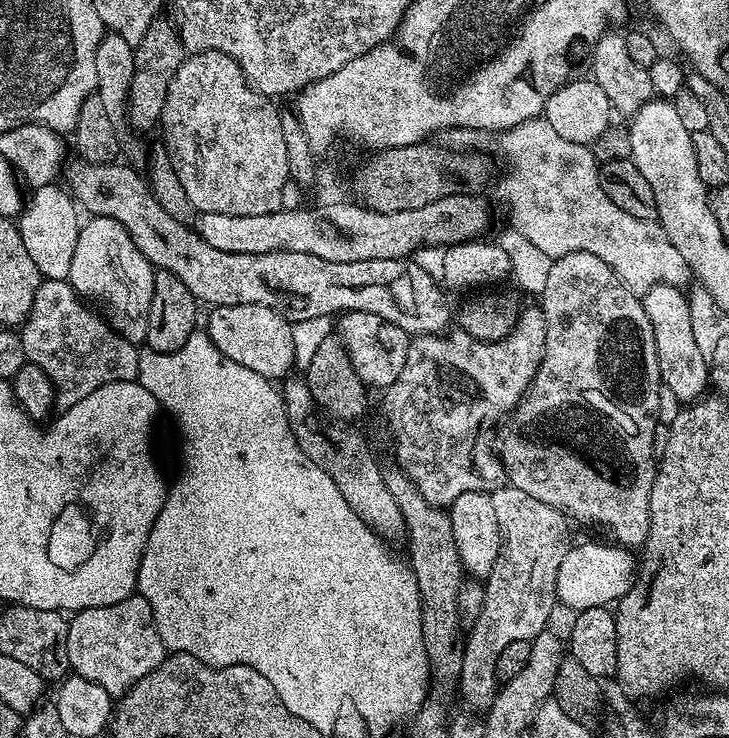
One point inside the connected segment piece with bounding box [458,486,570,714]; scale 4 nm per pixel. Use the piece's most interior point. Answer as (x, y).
(519, 595)

